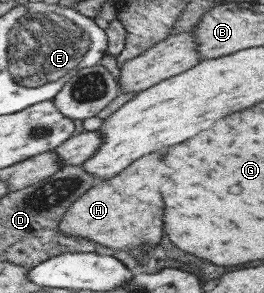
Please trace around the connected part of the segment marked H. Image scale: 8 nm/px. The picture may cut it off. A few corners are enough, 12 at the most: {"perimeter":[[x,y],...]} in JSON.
{"perimeter":[[163,151],[98,181],[59,232],[147,253],[163,237]]}

